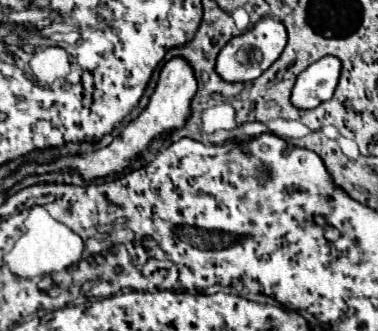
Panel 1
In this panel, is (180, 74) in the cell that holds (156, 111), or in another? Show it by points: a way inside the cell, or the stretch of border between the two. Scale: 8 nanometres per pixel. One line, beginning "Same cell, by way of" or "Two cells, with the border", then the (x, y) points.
Same cell, by way of (169, 100)

